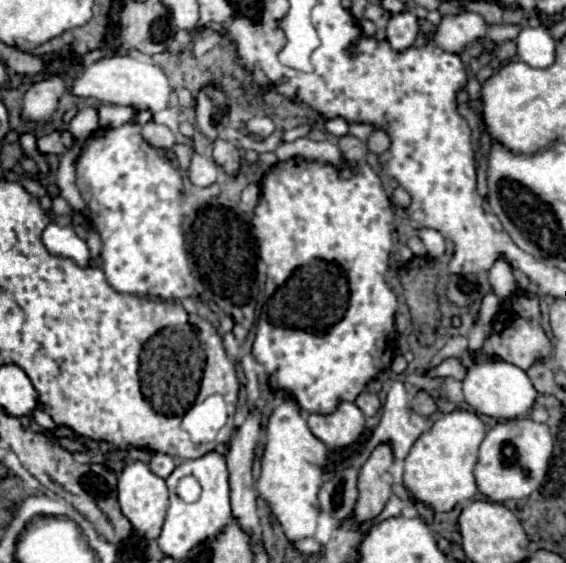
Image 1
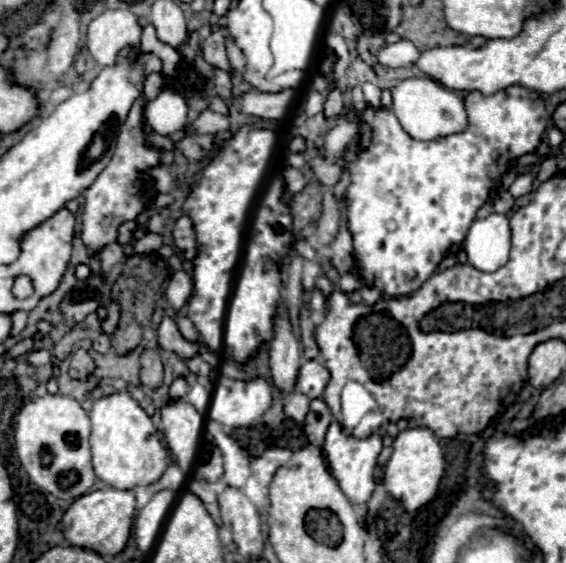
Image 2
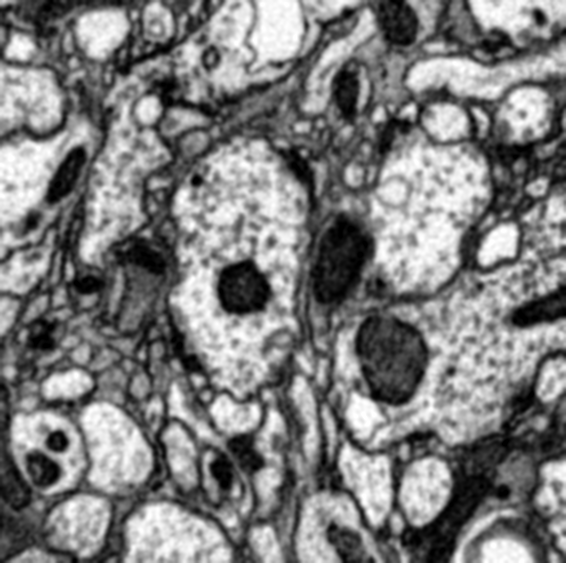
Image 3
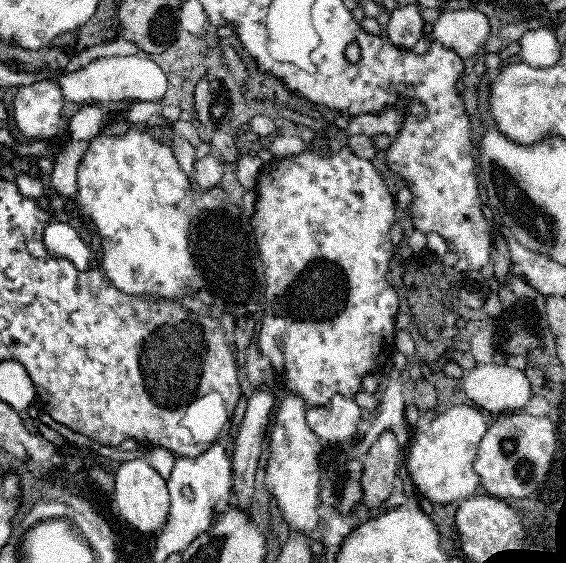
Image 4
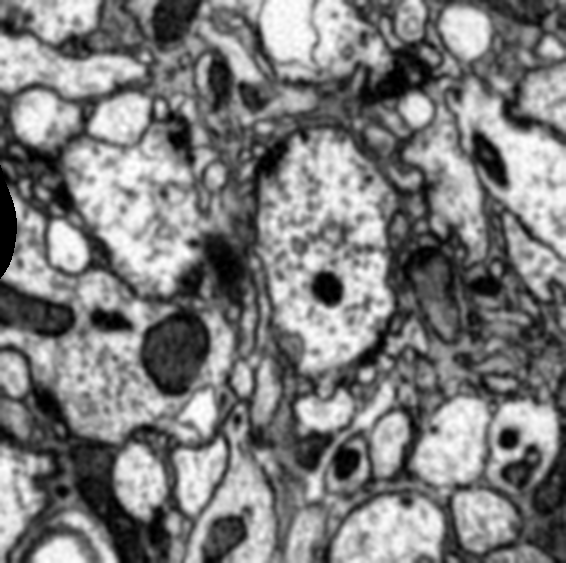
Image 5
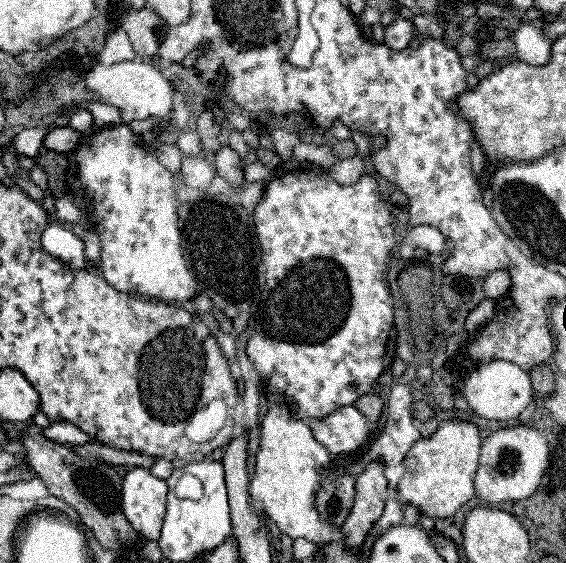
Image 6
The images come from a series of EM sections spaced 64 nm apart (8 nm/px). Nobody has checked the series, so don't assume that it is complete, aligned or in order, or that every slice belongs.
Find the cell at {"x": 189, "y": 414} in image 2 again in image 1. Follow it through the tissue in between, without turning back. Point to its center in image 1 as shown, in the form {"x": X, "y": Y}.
{"x": 376, "y": 484}

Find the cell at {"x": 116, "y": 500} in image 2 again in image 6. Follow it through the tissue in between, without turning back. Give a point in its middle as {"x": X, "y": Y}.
{"x": 496, "y": 545}

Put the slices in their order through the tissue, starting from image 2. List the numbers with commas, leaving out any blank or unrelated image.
2, 5, 3, 4, 1, 6

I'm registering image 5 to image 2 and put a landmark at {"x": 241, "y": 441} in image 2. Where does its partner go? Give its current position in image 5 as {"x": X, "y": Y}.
{"x": 310, "y": 446}

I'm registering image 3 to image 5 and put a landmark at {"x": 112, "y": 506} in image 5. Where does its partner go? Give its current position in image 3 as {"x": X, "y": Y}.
{"x": 453, "y": 506}

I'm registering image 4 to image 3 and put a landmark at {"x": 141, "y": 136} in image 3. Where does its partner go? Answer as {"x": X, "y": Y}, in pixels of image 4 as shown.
{"x": 424, "y": 136}

